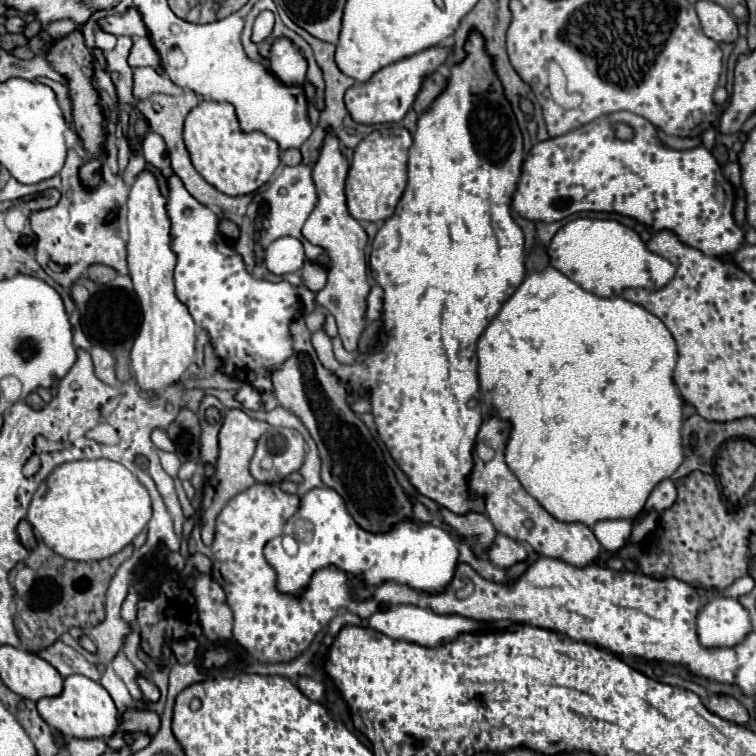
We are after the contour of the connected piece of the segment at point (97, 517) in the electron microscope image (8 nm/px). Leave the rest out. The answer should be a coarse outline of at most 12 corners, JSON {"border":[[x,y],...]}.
{"border":[[108,459],[70,461],[28,523],[58,555],[98,561],[146,527],[146,487]]}

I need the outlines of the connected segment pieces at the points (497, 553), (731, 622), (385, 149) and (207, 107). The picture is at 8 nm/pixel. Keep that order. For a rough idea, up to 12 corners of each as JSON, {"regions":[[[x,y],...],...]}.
{"regions":[[[496,535],[486,553],[494,565],[510,569],[526,561],[518,541]],[[718,595],[698,613],[704,647],[734,647],[752,631],[748,613]],[[372,131],[354,149],[348,211],[386,221],[406,189],[412,135]],[[202,101],[186,117],[196,171],[238,197],[260,189],[280,147],[240,129],[234,105]]]}

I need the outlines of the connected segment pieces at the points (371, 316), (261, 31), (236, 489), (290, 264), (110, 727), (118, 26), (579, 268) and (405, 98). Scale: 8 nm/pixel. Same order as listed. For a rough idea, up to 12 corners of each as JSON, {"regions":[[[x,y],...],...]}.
{"regions":[[[374,285],[367,296],[366,319],[382,315],[382,289]],[[274,13],[256,19],[252,41],[262,43],[274,29]],[[242,409],[220,429],[212,489],[202,499],[202,541],[214,539],[222,507],[256,483],[248,465],[268,431]],[[292,237],[266,249],[266,267],[278,277],[304,265],[304,247]],[[84,675],[36,703],[64,735],[108,739],[120,713],[110,693]],[[136,7],[106,15],[98,25],[114,35],[148,37]],[[578,217],[552,267],[600,297],[660,289],[676,273],[638,233]],[[430,47],[346,91],[356,123],[398,123],[450,47]]]}

